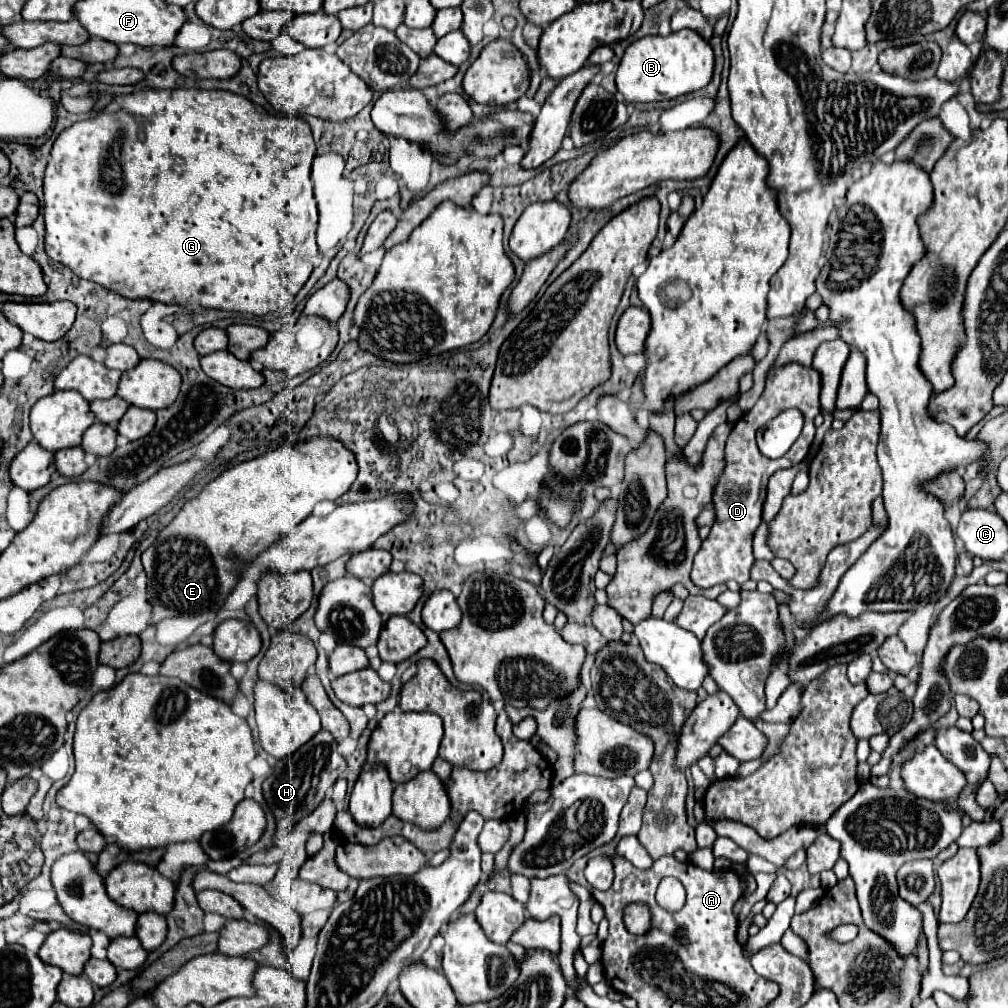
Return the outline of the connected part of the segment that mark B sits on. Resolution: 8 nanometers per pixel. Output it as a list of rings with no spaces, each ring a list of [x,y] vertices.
[[[682,29],[678,33],[662,35],[646,35],[634,41],[618,67],[616,85],[626,101],[648,103],[648,101],[664,101],[674,99],[698,89],[704,89],[712,81],[714,73],[714,51],[702,35],[692,29]]]

